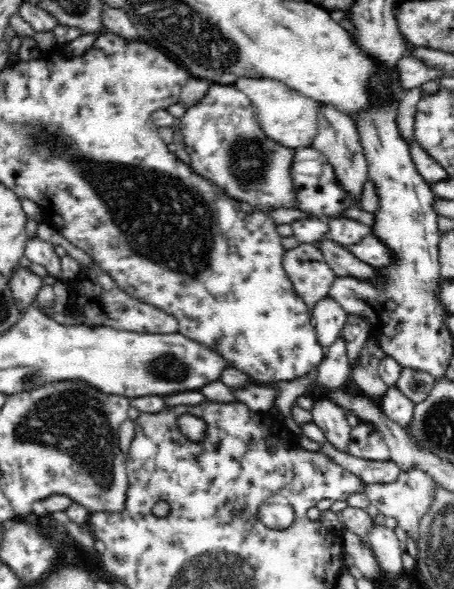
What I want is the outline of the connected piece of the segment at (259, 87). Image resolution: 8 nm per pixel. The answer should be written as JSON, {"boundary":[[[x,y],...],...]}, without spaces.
{"boundary":[[[237,77],[234,88],[250,99],[257,123],[271,140],[291,150],[313,145],[318,131],[318,113],[321,106],[319,102],[274,79]]]}

